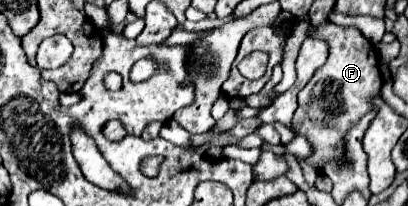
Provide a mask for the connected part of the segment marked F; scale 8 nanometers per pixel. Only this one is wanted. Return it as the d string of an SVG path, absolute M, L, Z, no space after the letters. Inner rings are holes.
M324 23L315 30L311 25L307 37L326 39L330 55L328 61L314 73L310 83L300 91L300 105L294 113L292 131L308 139L312 153L306 157L306 163L322 173L328 163L344 159L344 137L368 111L372 111L372 99L380 95L382 75L374 45L356 27ZM302 99L306 99L306 103L302 103Z

